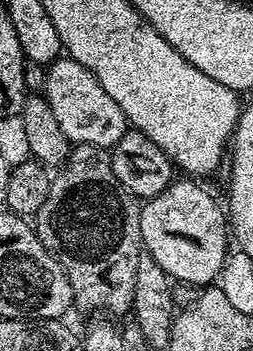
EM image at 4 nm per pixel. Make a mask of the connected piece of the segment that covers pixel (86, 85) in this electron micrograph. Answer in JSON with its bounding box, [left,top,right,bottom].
[44,55,130,151]

